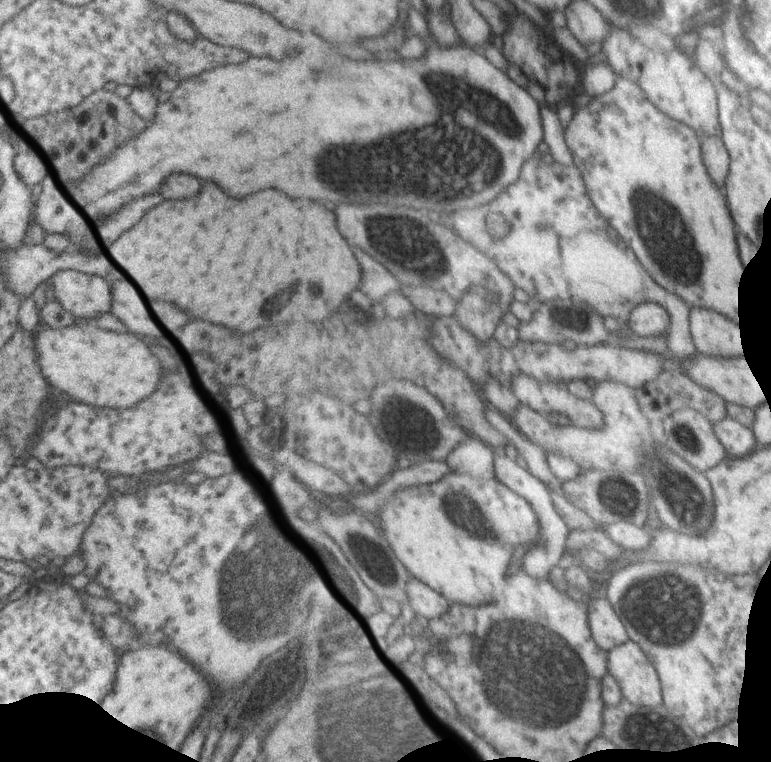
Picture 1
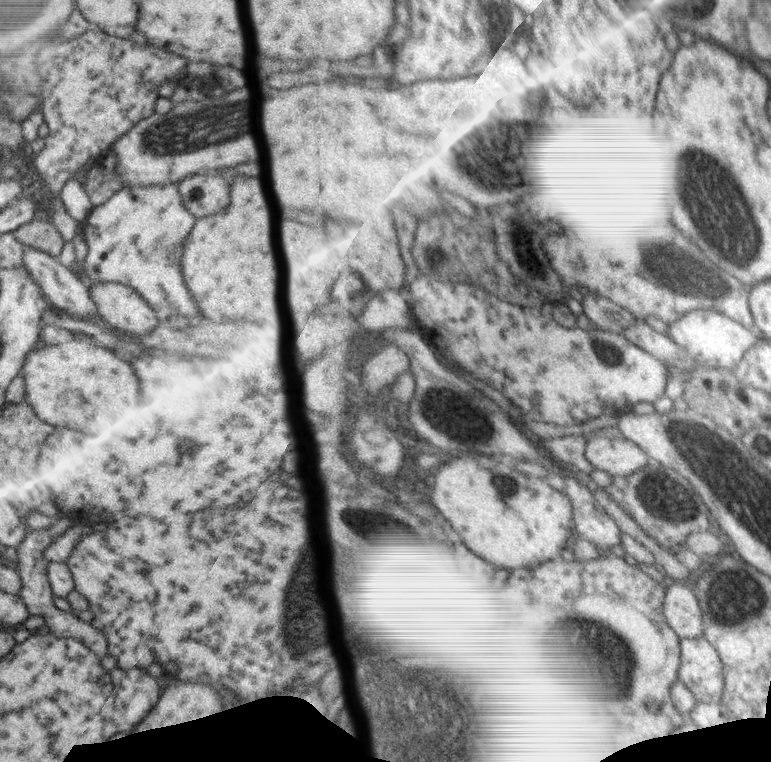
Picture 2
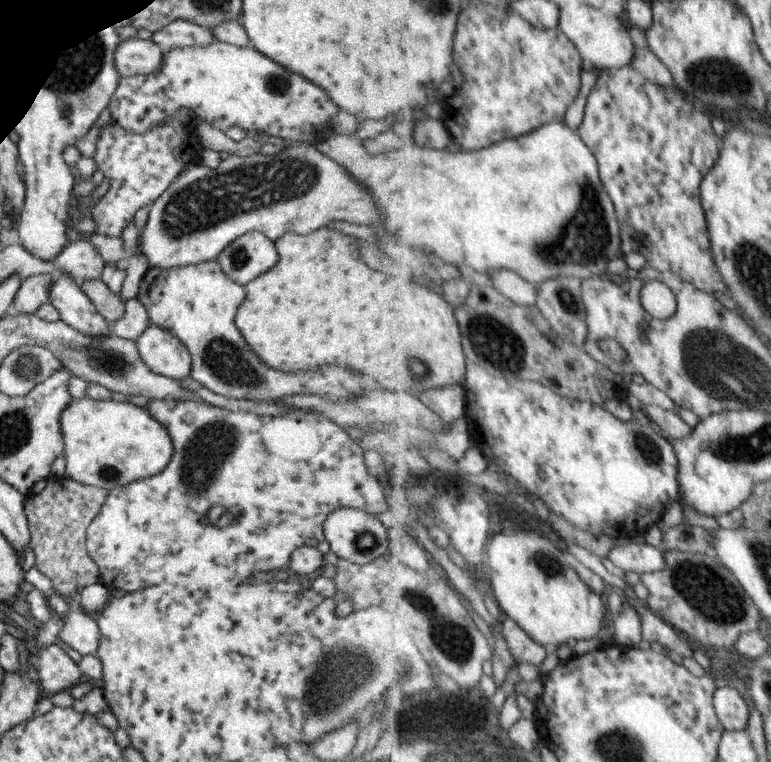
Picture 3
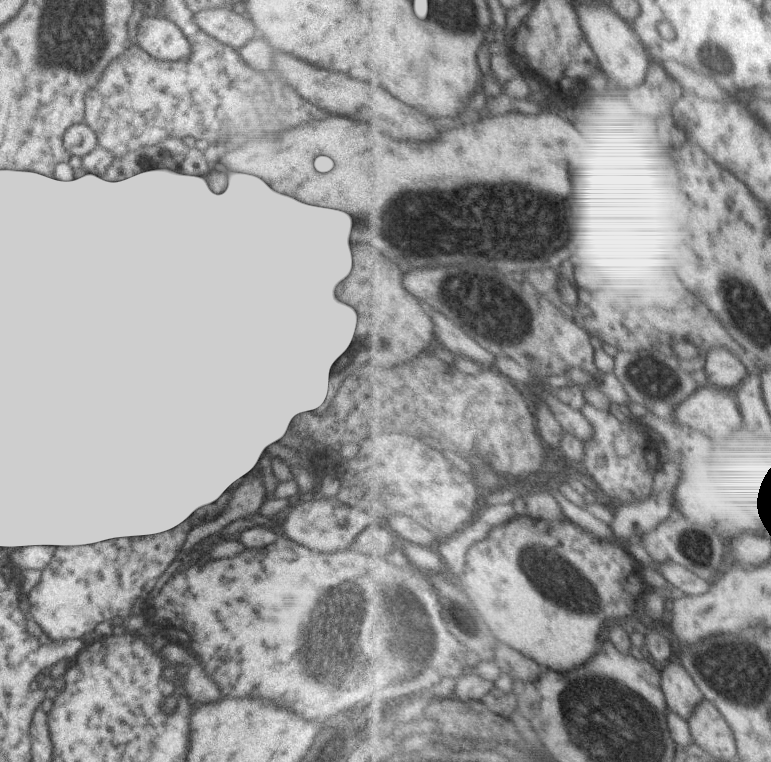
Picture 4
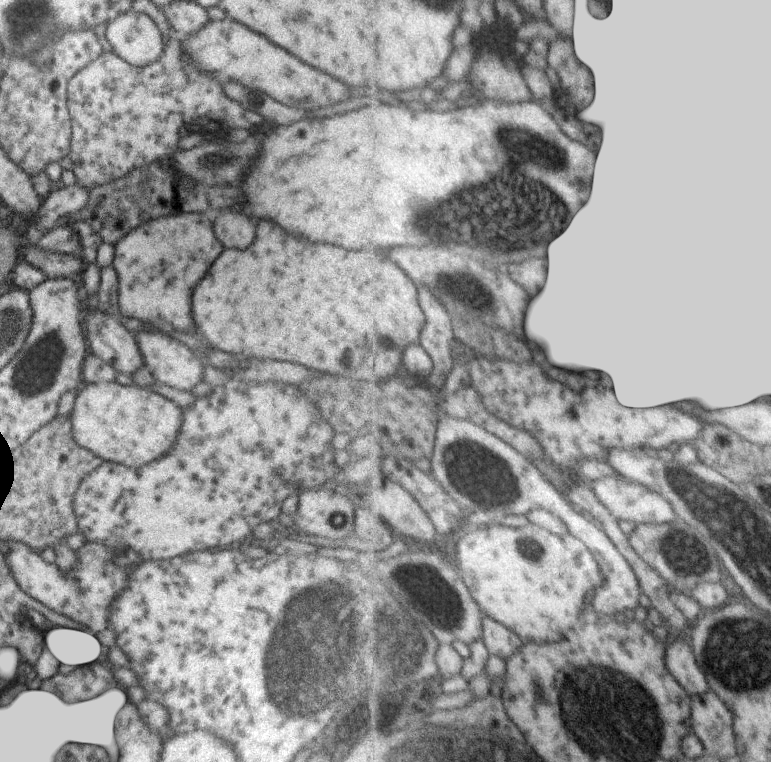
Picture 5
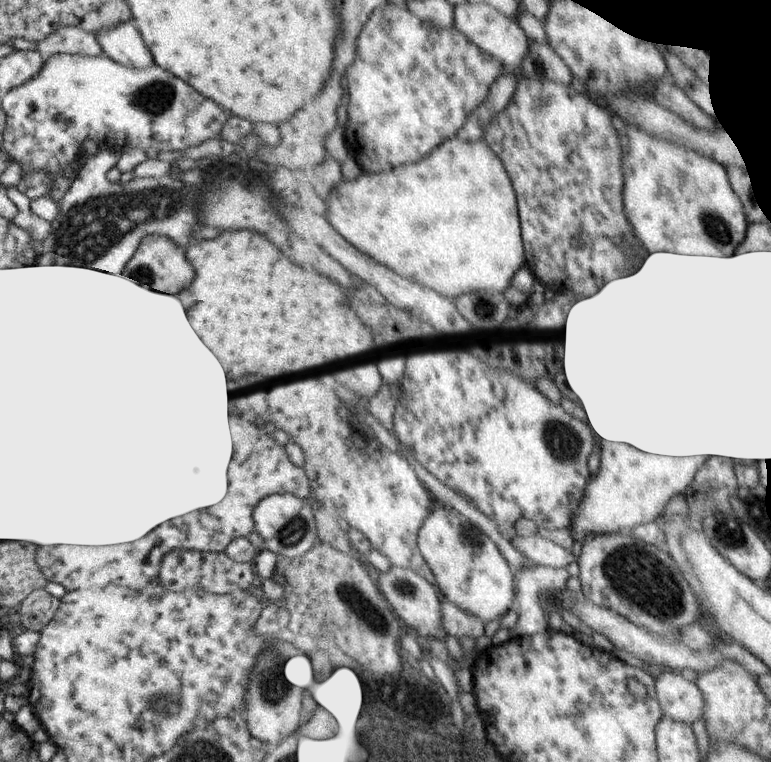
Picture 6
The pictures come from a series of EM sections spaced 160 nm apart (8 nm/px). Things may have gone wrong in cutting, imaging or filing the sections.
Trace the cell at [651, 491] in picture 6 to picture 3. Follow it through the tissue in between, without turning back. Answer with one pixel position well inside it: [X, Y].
[730, 452]

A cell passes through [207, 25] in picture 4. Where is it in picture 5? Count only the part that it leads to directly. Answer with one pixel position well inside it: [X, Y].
[184, 18]

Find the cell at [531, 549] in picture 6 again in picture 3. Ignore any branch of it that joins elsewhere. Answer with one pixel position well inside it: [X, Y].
[633, 556]

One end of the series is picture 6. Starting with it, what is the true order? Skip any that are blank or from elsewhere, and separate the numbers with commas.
6, 3, 2, 5, 1, 4

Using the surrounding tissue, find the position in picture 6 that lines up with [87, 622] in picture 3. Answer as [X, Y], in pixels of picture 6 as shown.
[20, 624]

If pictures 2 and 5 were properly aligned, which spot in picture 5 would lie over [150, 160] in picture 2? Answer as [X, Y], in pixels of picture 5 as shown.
[169, 192]

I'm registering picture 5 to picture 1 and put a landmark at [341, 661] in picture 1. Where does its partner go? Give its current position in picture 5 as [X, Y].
[401, 725]

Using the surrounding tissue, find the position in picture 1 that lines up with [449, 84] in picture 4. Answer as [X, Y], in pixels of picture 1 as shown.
[383, 28]

